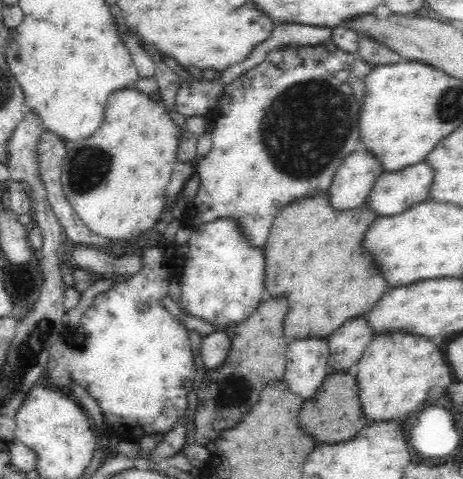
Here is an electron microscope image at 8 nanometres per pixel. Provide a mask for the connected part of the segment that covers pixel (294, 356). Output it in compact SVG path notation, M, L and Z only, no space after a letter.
M303 340L290 343L285 351L284 386L287 391L300 401L310 401L326 376L330 374L328 365L329 344L326 340Z

